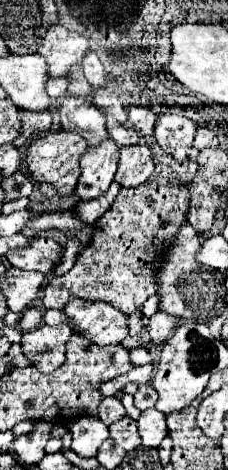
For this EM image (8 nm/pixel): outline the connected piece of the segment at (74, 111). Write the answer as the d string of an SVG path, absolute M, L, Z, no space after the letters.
M64 97L58 105L58 113L62 129L78 133L90 147L110 139L102 111L92 105L88 97Z

